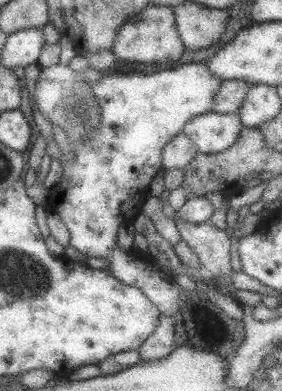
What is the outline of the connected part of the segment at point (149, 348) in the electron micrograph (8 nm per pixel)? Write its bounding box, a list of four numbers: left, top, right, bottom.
[137,316,175,362]

